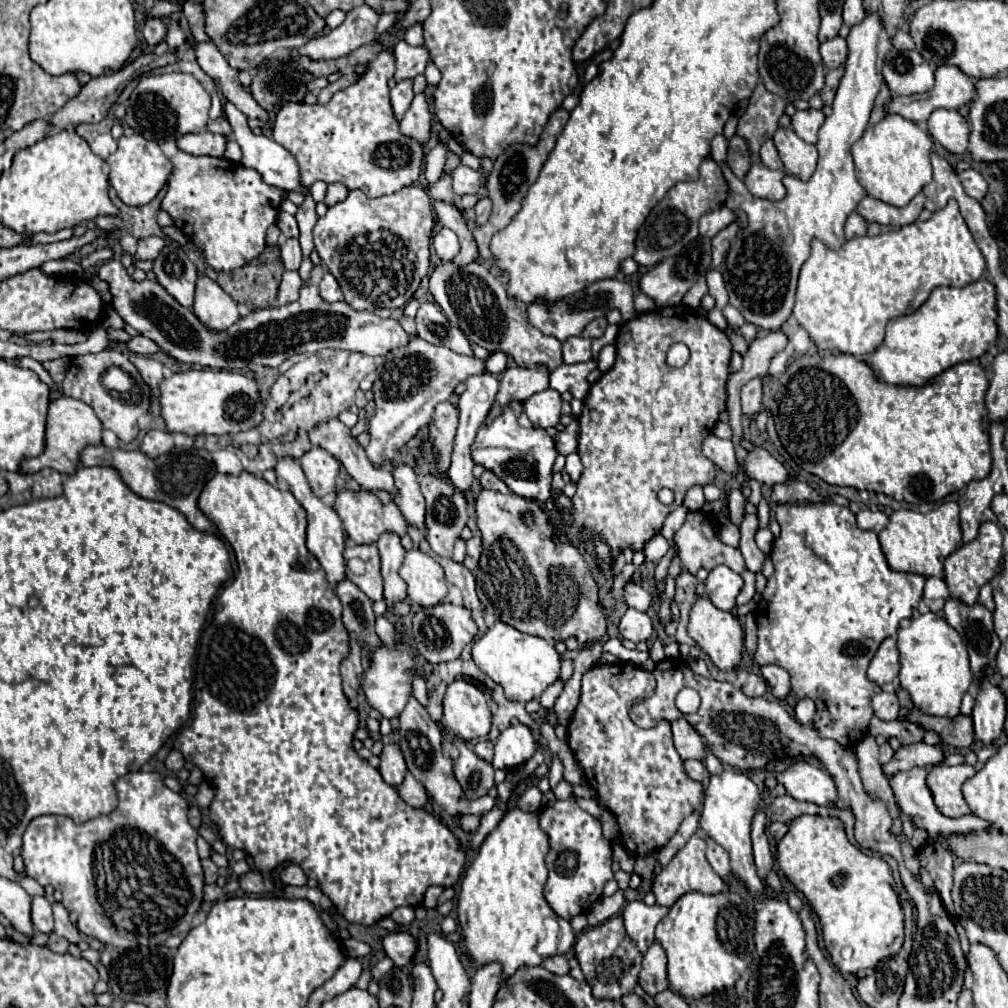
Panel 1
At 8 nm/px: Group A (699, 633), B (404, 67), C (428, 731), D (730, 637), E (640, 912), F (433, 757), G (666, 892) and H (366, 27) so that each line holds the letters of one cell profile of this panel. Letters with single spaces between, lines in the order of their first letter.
A D
B
C F
E
G
H

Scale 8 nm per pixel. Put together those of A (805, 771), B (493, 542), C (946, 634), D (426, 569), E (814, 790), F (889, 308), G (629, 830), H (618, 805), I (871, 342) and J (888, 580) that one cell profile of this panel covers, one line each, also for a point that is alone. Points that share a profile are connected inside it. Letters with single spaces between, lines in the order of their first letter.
A E
B
C
D
F I
G H
J

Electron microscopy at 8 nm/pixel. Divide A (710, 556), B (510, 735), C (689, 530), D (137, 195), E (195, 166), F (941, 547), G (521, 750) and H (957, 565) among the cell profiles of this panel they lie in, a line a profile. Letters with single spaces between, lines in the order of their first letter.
A C
B G
D
E
F
H

